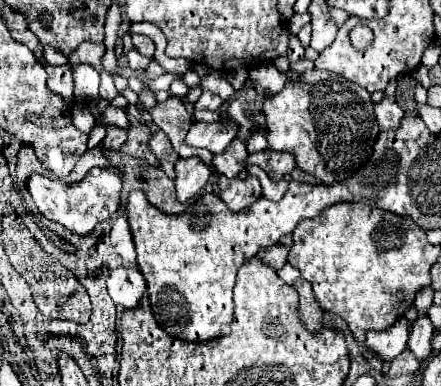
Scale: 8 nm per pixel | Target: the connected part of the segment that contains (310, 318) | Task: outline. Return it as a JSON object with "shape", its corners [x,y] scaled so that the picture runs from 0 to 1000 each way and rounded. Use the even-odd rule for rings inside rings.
{"shape":[[[678,718],[664,744],[678,759],[678,806],[683,806],[683,826],[692,837],[692,847],[714,863],[728,842],[732,842],[732,801],[723,795],[714,759],[705,754],[705,733],[696,733],[687,718]]]}

